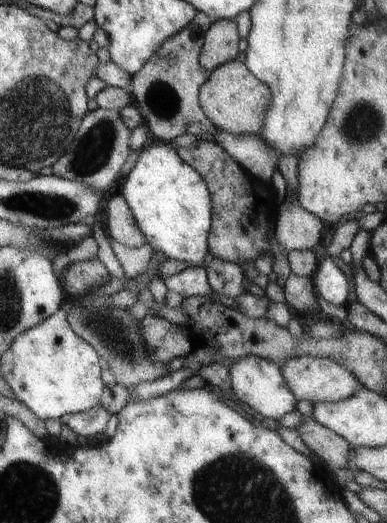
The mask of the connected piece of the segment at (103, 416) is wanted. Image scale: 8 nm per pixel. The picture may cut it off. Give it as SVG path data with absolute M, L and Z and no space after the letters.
M97 404L83 412L75 414L65 413L58 420L61 424L71 428L75 434L87 439L90 436L101 435L103 433L109 416L109 412L103 406Z

